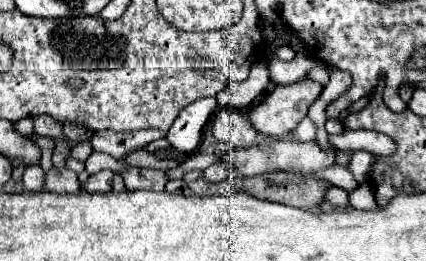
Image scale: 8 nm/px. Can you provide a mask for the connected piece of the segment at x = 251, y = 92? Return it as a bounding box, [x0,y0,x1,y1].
[217,62,269,110]

